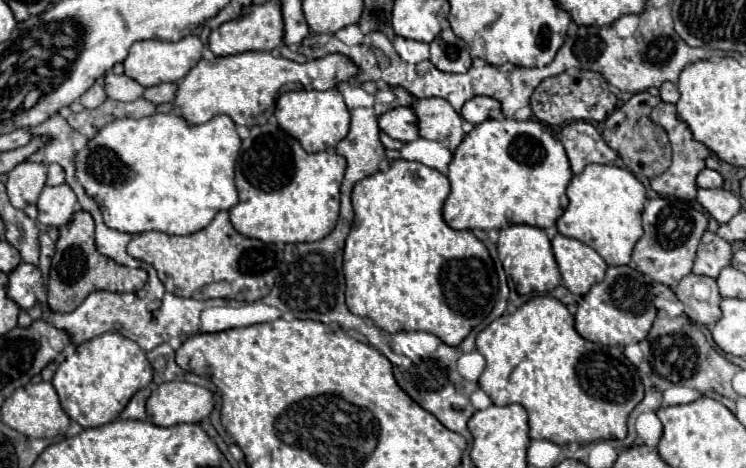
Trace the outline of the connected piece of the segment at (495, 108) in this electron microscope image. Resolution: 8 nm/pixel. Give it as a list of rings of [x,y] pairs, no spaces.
[[[472,97],[470,101],[464,103],[460,115],[468,123],[478,125],[478,123],[484,123],[488,119],[500,119],[502,111],[500,111],[500,103],[492,97]]]

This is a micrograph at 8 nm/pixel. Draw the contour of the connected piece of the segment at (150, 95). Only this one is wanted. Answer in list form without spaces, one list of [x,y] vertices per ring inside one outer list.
[[[164,83],[164,85],[148,87],[142,97],[146,101],[152,101],[154,105],[160,105],[160,103],[170,103],[174,99],[174,93],[176,93],[176,85],[174,83]]]

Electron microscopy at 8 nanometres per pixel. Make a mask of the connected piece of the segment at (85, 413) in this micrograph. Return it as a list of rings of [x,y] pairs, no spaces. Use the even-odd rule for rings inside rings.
[[[102,333],[84,341],[68,355],[56,369],[52,385],[60,397],[62,409],[76,423],[86,427],[100,427],[118,419],[130,397],[152,381],[152,367],[146,353],[128,337],[120,333]]]

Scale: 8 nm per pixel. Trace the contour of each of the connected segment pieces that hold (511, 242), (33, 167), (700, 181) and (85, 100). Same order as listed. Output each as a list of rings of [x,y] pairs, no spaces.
[[[510,225],[506,229],[500,229],[497,252],[508,276],[510,290],[515,290],[520,295],[528,295],[528,293],[546,293],[560,285],[560,271],[550,247],[550,239],[544,229],[530,225]]]
[[[24,161],[16,165],[8,173],[8,183],[6,183],[10,203],[18,209],[24,209],[26,205],[36,203],[42,187],[46,185],[46,173],[48,173],[48,167],[42,163]]]
[[[702,169],[702,171],[698,173],[696,185],[702,187],[702,189],[716,189],[716,187],[722,187],[722,175],[720,175],[718,171],[712,171],[712,169]]]
[[[100,77],[100,79],[92,85],[92,89],[88,89],[88,91],[80,97],[80,103],[82,103],[84,107],[92,109],[92,107],[102,105],[106,99],[108,99],[108,97],[106,97],[106,91],[104,91],[104,77]]]

